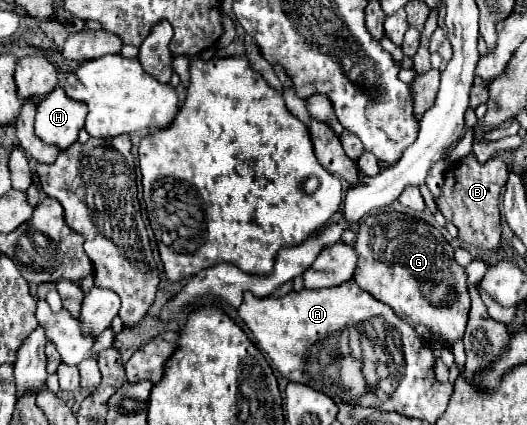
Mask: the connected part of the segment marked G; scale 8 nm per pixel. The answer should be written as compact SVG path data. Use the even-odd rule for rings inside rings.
M404 213L368 215L358 231L354 249L360 257L354 279L362 289L390 305L412 327L426 325L448 343L464 337L470 311L466 267L456 263L454 247L436 227Z

